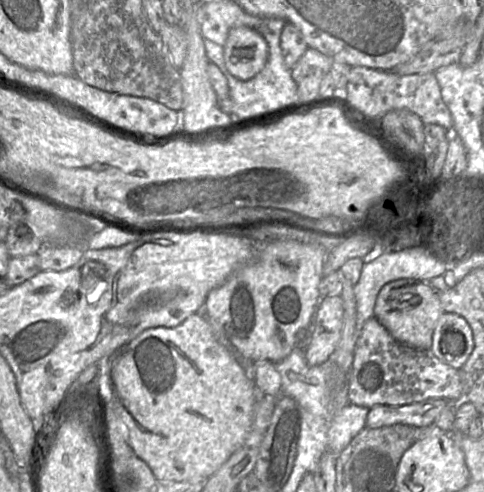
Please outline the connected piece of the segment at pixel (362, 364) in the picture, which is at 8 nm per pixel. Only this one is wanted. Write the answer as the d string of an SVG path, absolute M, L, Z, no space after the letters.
M375 316L369 318L354 351L348 377L349 403L370 409L377 405L401 406L427 399L444 399L453 403L463 401L464 387L459 370L439 360L430 350L419 350L398 342Z

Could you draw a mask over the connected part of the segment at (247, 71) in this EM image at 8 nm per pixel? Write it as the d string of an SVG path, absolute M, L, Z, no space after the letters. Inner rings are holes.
M247 26L231 29L223 50L226 68L234 77L243 81L260 73L269 54L266 40Z

